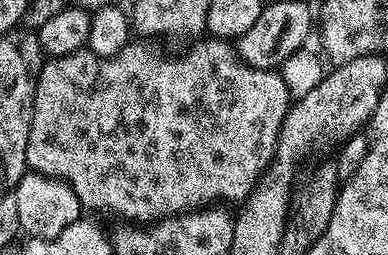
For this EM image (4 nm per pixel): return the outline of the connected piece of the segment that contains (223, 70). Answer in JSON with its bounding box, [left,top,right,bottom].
[25,37,291,225]

